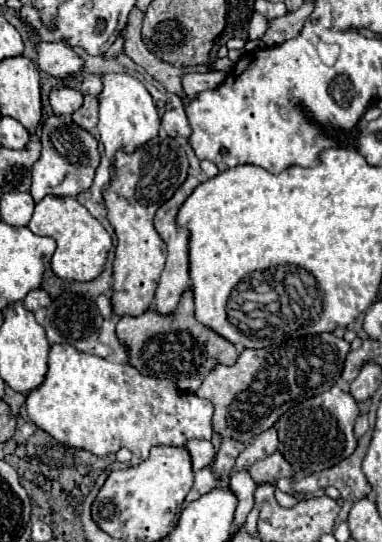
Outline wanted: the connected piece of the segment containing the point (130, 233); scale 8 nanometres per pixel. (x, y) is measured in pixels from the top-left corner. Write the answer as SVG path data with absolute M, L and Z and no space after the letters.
M160 136L148 140L134 154L118 150L114 158L114 174L104 188L104 204L108 220L116 232L116 258L114 258L114 284L112 284L112 310L118 316L142 314L154 302L154 292L166 262L166 244L154 228L156 210L174 196L184 184L188 174L188 158L174 138Z

